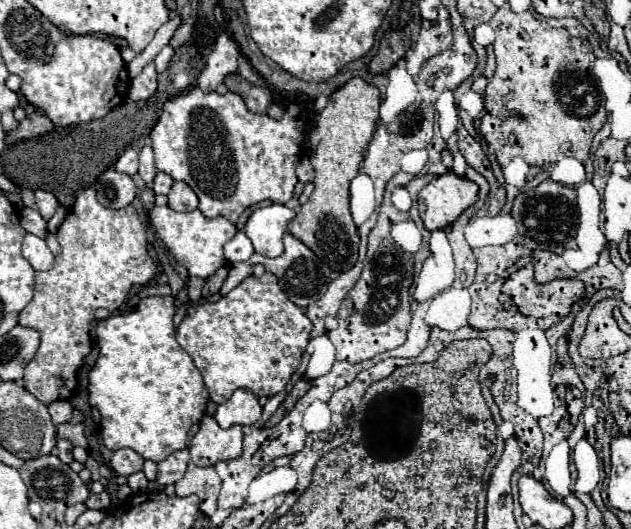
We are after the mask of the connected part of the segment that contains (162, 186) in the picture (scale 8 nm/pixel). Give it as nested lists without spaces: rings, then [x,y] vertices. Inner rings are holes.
[[[157,173],[155,181],[153,181],[153,191],[161,193],[161,195],[167,195],[171,185],[173,185],[173,179],[167,173]]]

